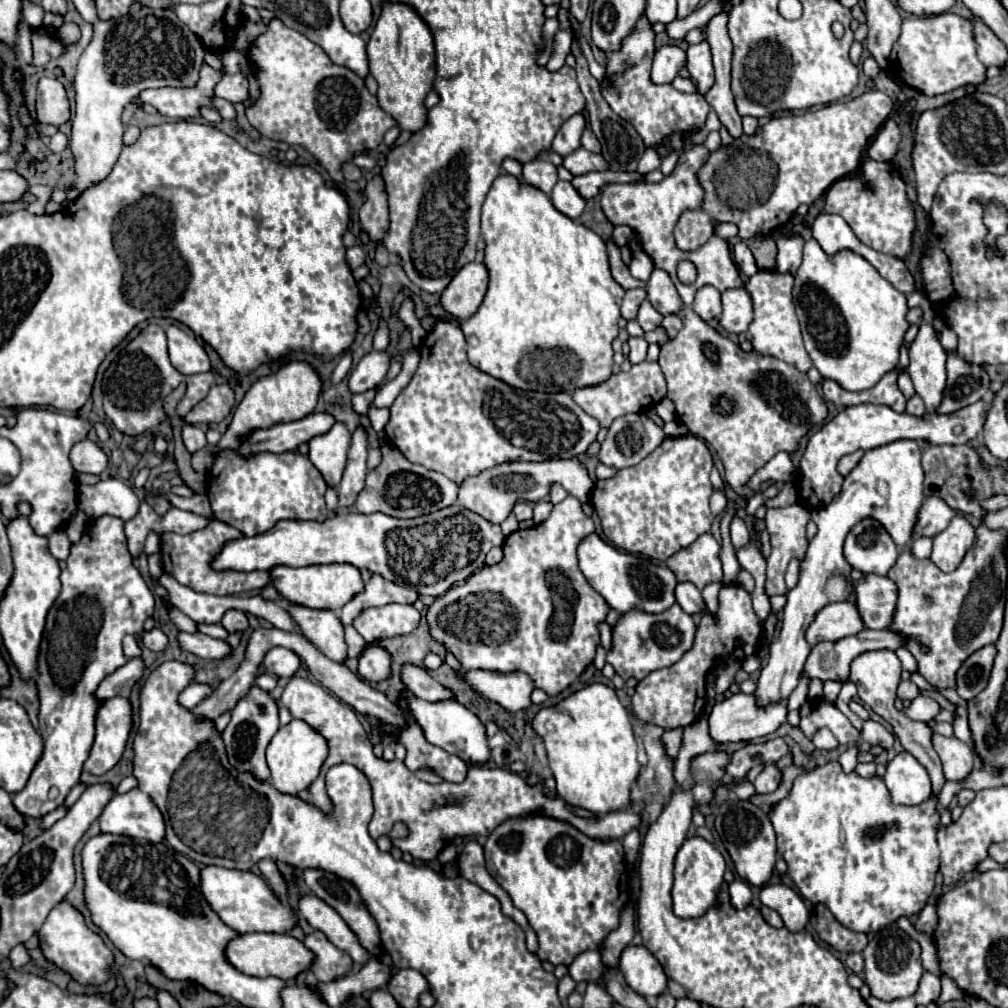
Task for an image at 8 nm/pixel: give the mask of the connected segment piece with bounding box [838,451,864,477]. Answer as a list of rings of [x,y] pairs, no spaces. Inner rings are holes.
[[[856,451],[856,453],[850,453],[850,455],[844,455],[840,461],[838,461],[838,473],[840,475],[848,475],[860,461],[860,457],[864,455],[864,451]]]

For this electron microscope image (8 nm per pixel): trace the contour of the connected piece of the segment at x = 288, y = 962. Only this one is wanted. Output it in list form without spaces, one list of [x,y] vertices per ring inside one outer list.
[[[246,933],[232,939],[226,947],[228,961],[242,973],[252,977],[278,977],[294,983],[300,973],[308,973],[314,963],[314,953],[304,947],[302,941],[286,933]]]

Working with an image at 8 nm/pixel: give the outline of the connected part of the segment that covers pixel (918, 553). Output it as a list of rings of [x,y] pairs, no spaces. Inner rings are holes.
[[[916,537],[910,545],[910,551],[918,559],[926,559],[932,553],[932,537]]]

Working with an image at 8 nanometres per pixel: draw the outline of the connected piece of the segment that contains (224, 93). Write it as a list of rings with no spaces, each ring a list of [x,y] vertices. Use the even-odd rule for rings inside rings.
[[[242,73],[224,75],[216,85],[214,95],[230,103],[244,103],[248,99],[248,79]]]

